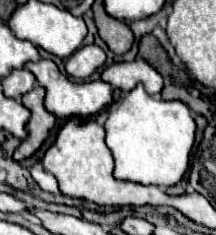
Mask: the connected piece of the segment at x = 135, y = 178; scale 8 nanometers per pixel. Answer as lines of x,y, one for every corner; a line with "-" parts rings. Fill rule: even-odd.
136,86
134,90
130,90
118,104
120,106
116,108
116,112
112,112
104,124
106,144
114,156
114,176
118,180
130,180
138,184
156,184
156,186
174,186
176,182
180,182
184,172
188,170
190,150
194,144
194,132
196,132
196,124
188,106
178,100
168,102
158,96
150,96
146,94
144,86

